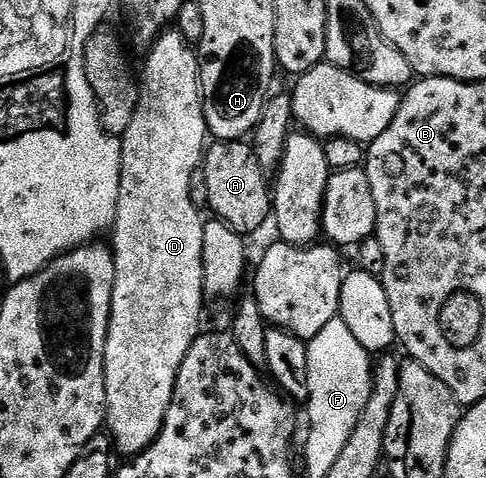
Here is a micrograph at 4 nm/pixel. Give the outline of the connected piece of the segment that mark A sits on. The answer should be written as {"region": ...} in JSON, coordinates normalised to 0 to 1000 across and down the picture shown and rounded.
{"region":[[[500,293],[436,299],[424,312],[414,343],[426,400],[424,433],[434,433],[442,441],[436,446],[481,485],[502,498],[514,496],[514,485],[529,483],[547,460],[551,467],[560,458],[562,402],[553,391],[553,368],[537,339],[529,339],[529,322],[514,299]]]}

